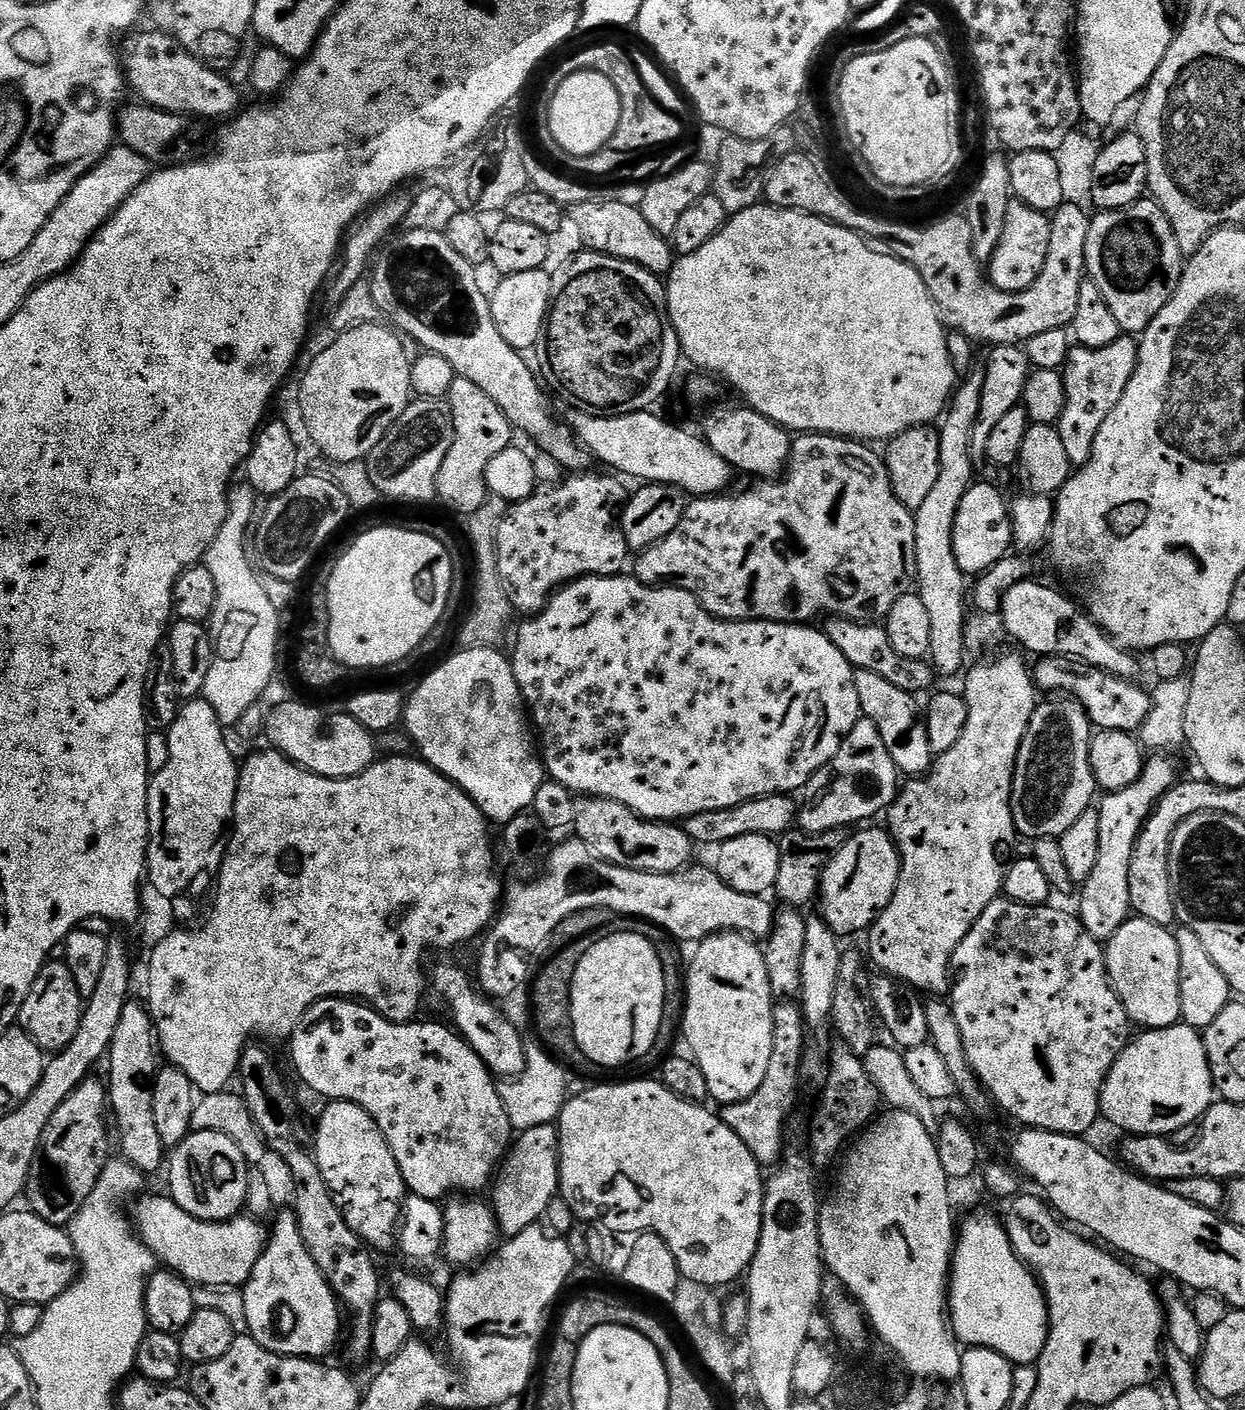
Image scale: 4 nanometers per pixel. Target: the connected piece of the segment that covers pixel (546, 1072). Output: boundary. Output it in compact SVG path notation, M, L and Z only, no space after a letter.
M529 1047L528 1061L522 1074L501 1079L496 1086L502 1098L502 1106L506 1106L506 1114L517 1133L534 1130L534 1126L556 1124L560 1119L560 1111L570 1096L568 1080L564 1077L565 1065L549 1055L543 1047L540 1048Z

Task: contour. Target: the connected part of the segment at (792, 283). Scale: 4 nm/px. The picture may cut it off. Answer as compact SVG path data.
M767 202L729 215L722 230L718 230L718 234L714 234L714 238L710 238L706 246L694 250L694 254L679 257L666 276L668 317L678 334L683 359L700 368L696 370L701 373L721 376L744 399L741 401L747 407L770 418L792 434L823 434L861 442L887 442L914 426L931 425L939 421L957 387L958 377L950 362L948 332L944 321L940 319L936 299L930 294L926 282L922 282L914 266L902 262L891 251L875 252L871 246L873 247L859 232L851 232L840 224L832 224L805 212L773 208Z

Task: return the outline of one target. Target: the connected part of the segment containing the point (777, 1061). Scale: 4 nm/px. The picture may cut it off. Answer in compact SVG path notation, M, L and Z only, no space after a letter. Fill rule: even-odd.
M780 1002L775 1005L774 1018L774 1050L770 1058L770 1070L766 1070L766 1078L762 1078L762 1086L737 1104L726 1104L722 1108L722 1119L742 1142L746 1142L746 1150L754 1154L754 1158L761 1166L776 1166L781 1163L785 1155L784 1123L788 1115L796 1108L796 1095L802 1085L802 1065L806 1045L806 1025L801 1005L796 1002Z

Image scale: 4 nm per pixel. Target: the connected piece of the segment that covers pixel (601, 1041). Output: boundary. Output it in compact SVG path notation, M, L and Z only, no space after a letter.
M629 932L601 935L574 970L570 1003L574 1038L586 1058L601 1070L647 1057L658 1038L664 1004L662 962L652 943Z

